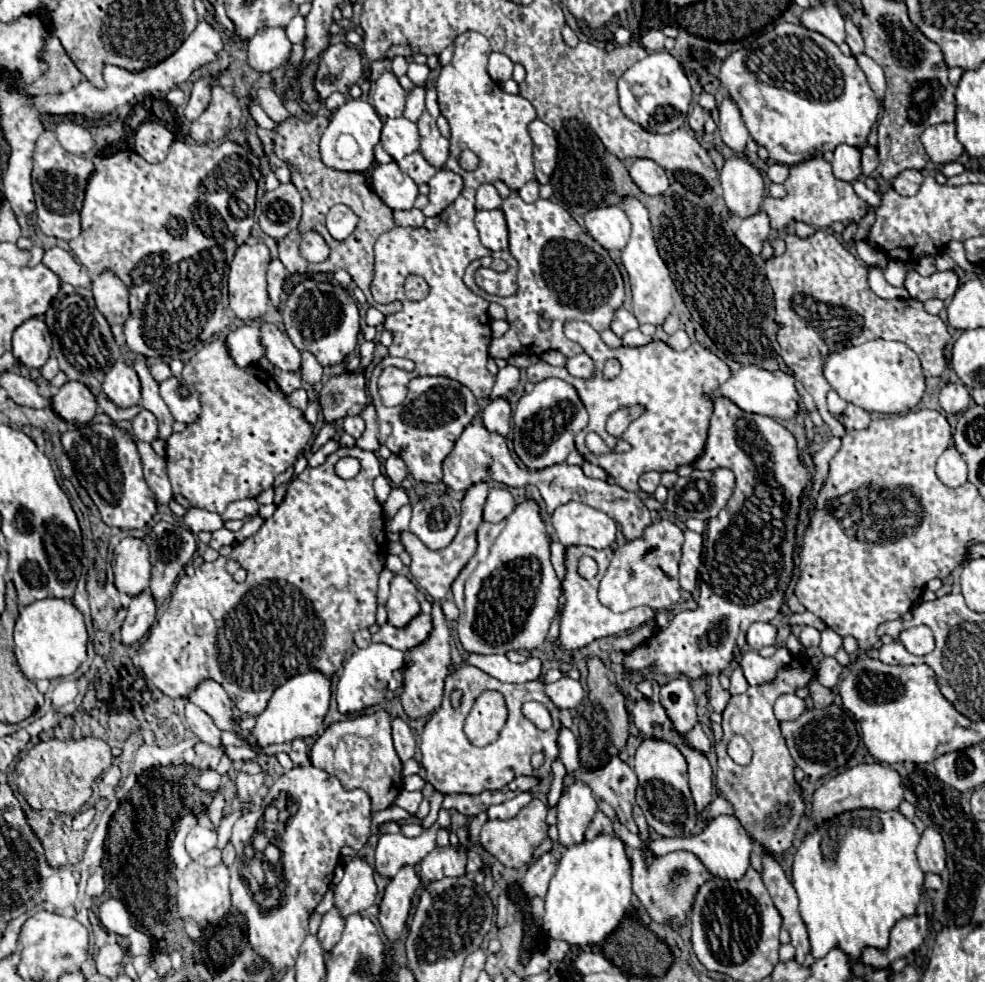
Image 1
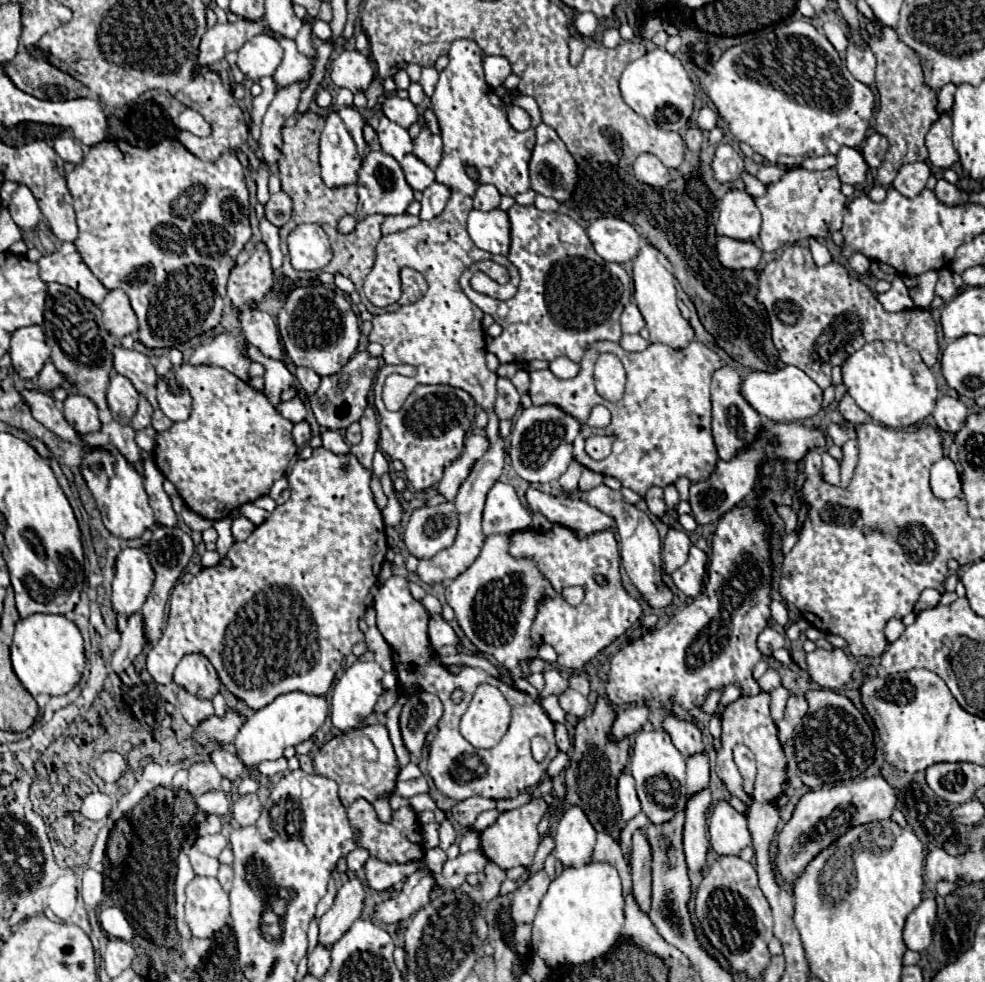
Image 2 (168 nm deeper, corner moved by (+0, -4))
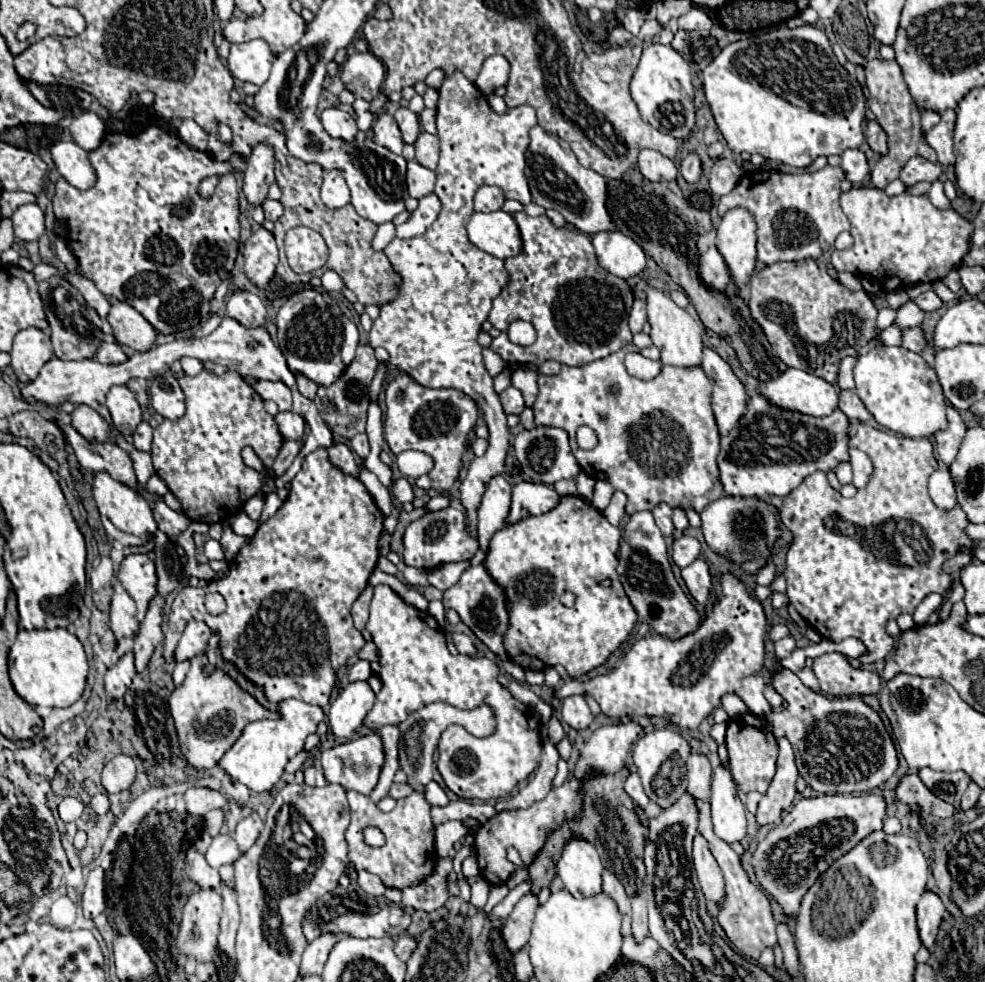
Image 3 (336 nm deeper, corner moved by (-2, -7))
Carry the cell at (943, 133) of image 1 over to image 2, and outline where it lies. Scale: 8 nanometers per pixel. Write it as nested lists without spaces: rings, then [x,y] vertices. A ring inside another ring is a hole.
[[[942,114],[926,134],[926,148],[930,152],[930,162],[936,168],[950,168],[958,162],[958,152],[952,146],[952,120],[948,114]]]

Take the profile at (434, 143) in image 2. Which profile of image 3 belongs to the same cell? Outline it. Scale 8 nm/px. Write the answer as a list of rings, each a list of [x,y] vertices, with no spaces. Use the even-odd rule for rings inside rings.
[[[420,133],[414,143],[414,149],[416,149],[416,161],[420,165],[424,165],[428,169],[436,169],[438,153],[440,153],[440,143],[438,143],[436,135]]]

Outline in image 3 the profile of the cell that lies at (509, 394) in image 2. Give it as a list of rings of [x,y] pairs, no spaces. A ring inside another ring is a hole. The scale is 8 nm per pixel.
[[[508,387],[500,393],[500,403],[504,407],[506,413],[514,413],[514,415],[520,415],[522,409],[524,409],[524,399],[522,399],[522,393],[516,389],[516,387]]]

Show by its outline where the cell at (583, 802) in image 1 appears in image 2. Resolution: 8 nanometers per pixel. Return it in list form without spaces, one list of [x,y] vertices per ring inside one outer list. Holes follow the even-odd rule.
[[[568,806],[556,828],[554,856],[564,866],[582,866],[590,862],[596,842],[596,830],[580,806]]]

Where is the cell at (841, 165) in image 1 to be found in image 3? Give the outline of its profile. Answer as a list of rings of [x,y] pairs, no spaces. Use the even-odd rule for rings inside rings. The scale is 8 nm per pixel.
[[[846,149],[842,153],[842,165],[840,167],[844,169],[846,179],[852,183],[862,183],[864,177],[870,173],[868,161],[860,149]]]

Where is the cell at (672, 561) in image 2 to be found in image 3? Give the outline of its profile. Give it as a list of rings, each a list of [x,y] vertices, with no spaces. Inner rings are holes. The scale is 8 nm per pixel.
[[[680,537],[674,541],[672,545],[672,559],[676,565],[690,565],[692,561],[696,561],[700,557],[700,543],[694,539],[694,537]]]

